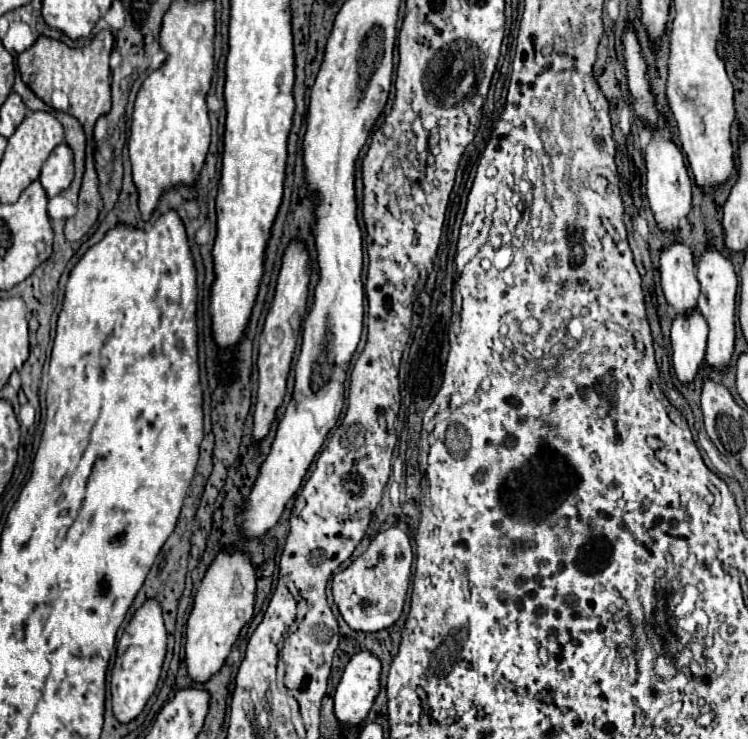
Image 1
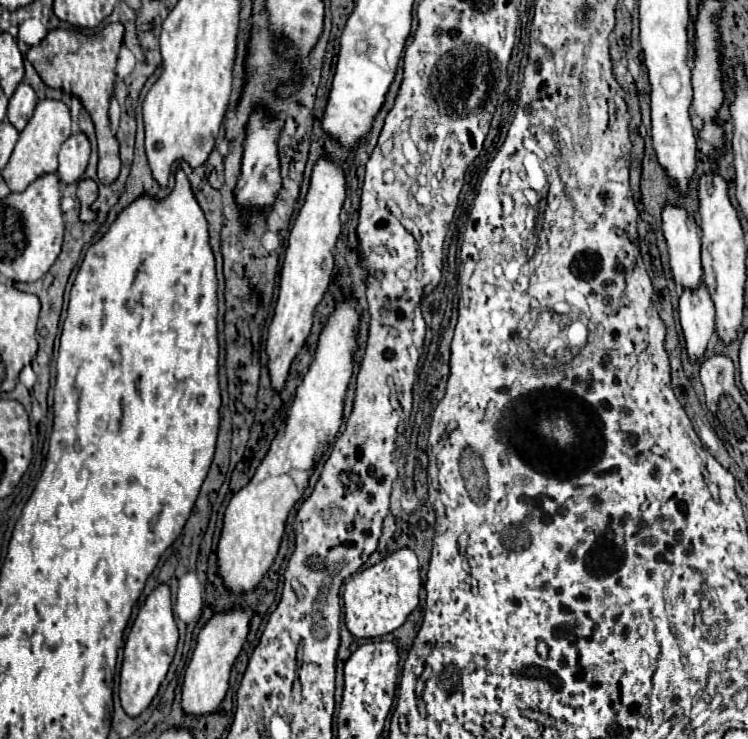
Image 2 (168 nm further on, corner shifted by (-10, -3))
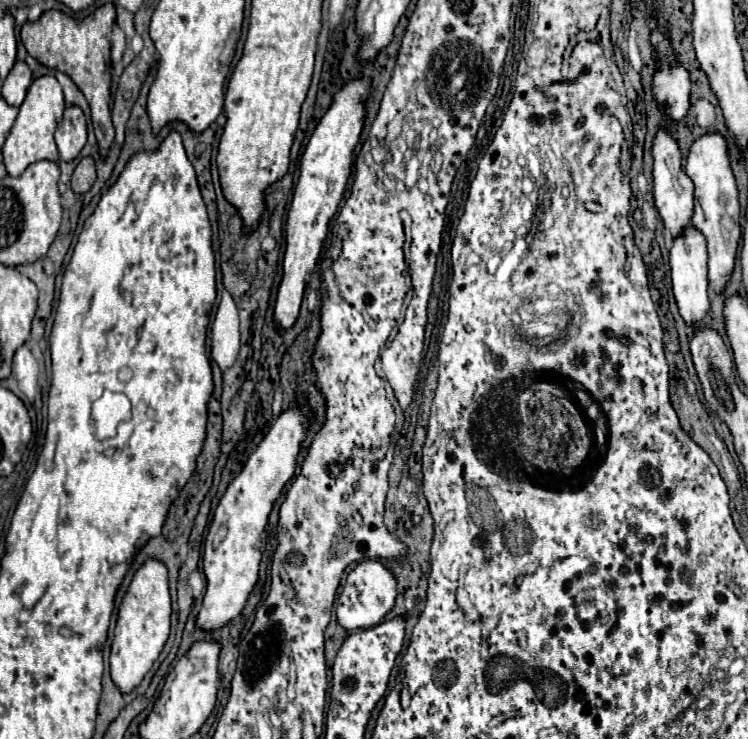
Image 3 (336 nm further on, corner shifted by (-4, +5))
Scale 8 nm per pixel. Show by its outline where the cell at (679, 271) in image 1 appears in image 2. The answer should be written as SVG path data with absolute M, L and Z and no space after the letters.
M668 204L662 210L662 230L668 242L674 282L684 290L696 290L702 282L700 228L684 208Z

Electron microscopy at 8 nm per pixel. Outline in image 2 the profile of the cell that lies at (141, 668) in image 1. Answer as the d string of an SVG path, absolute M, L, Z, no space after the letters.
M160 584L138 610L138 616L124 644L124 660L120 670L120 700L128 716L140 716L150 706L152 698L158 694L158 688L166 678L166 672L174 658L176 642L178 628L172 616L170 588L166 584Z

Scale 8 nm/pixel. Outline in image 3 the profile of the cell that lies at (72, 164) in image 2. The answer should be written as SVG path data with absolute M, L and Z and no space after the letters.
M68 106L64 118L56 128L56 144L60 158L74 160L86 144L86 116L80 106Z

